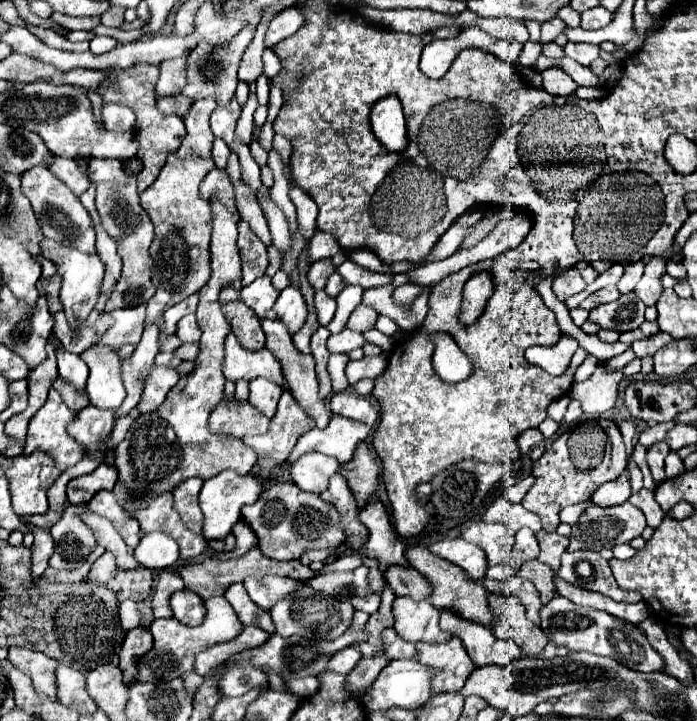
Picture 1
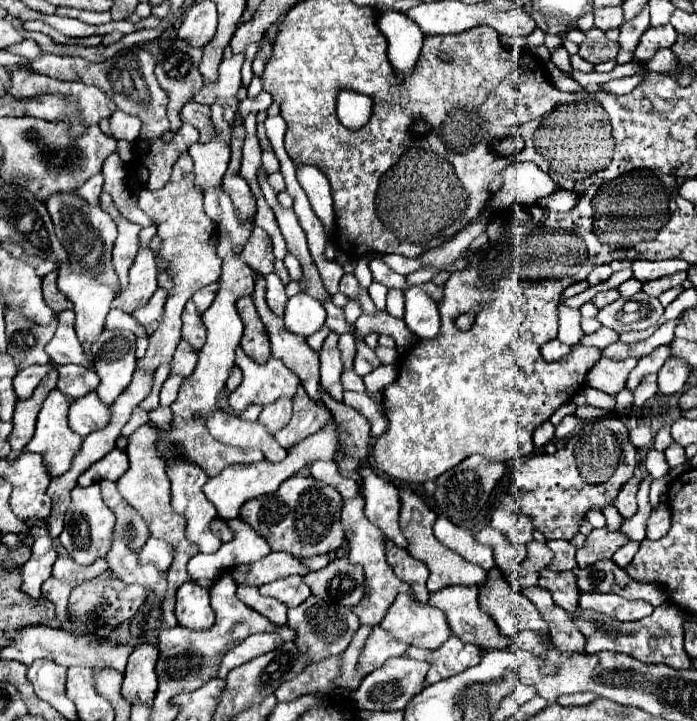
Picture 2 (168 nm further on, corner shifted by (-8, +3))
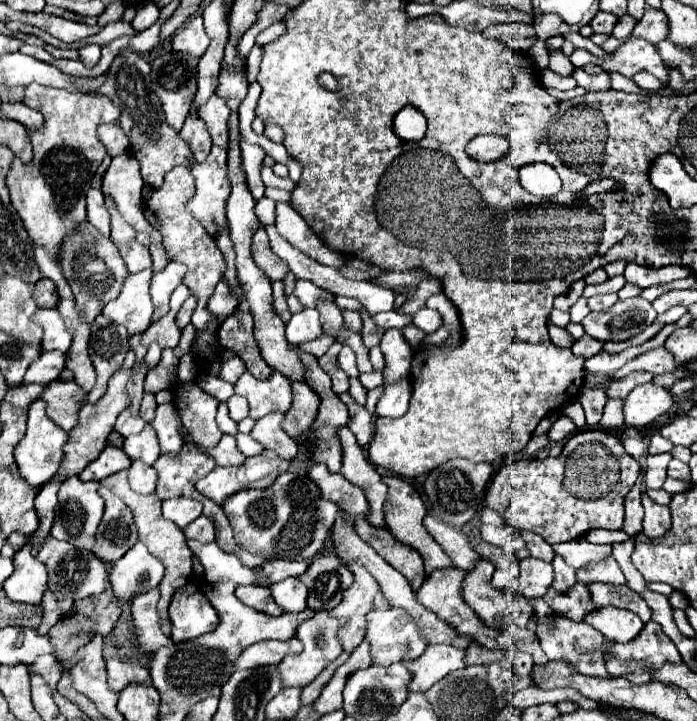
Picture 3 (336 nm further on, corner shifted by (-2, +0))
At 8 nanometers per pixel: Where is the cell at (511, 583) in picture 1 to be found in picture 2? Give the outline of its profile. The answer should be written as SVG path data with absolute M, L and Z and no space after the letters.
M542 586L528 588L524 594L530 598L530 602L536 604L544 622L550 624L548 626L550 628L550 638L552 638L552 642L558 650L572 650L572 652L586 654L584 649L586 638L574 626L574 614L556 606L554 600L550 598L550 592Z

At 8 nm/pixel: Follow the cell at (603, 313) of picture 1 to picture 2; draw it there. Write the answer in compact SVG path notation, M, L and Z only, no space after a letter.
M638 292L632 298L618 298L596 314L596 320L612 328L614 332L630 332L630 330L646 330L658 322L664 308L658 298L648 296L646 292Z

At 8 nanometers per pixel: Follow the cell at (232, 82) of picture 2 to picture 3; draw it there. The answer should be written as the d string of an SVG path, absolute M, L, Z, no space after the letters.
M214 93L204 105L198 107L198 117L206 121L212 133L214 145L226 147L228 145L228 117L230 117L230 109L226 101L218 93Z

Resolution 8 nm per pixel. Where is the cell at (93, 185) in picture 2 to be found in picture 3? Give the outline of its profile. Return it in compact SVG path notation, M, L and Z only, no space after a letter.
M90 187L88 195L86 195L86 213L88 213L88 221L102 233L102 235L110 235L110 221L108 221L108 211L104 207L104 197L102 191L96 187Z

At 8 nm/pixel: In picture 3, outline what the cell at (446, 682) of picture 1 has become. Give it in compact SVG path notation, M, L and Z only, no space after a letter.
M428 645L418 659L404 661L404 665L412 671L412 683L408 689L412 693L428 691L442 677L466 665L464 649L458 649L454 645Z

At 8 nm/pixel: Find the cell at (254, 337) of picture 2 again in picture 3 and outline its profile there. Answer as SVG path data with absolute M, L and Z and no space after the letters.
M242 307L220 323L218 341L224 349L234 349L254 377L264 379L264 377L270 377L272 369L260 355L260 349L252 335L252 327L254 327L254 321L250 311Z

